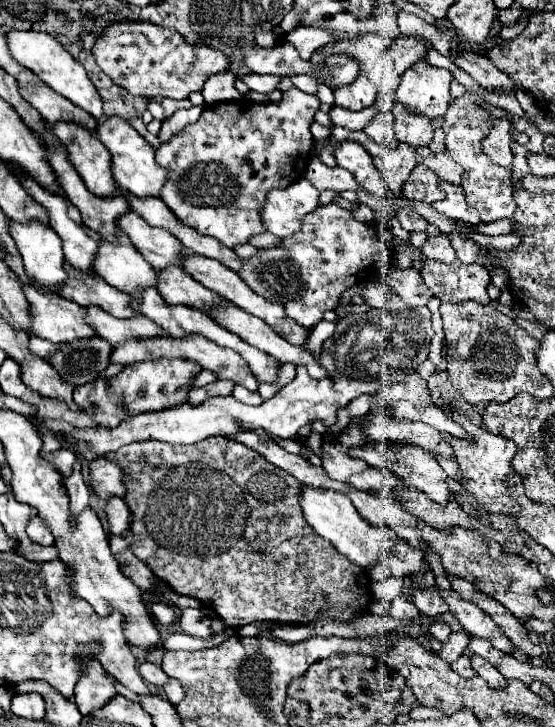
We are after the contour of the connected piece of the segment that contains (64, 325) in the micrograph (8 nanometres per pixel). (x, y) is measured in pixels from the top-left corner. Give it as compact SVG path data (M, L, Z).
M23 285L23 291L31 305L33 335L51 343L97 337L95 329L85 319L85 309L73 305L73 301L63 297L41 297L41 293L33 293L29 285Z

